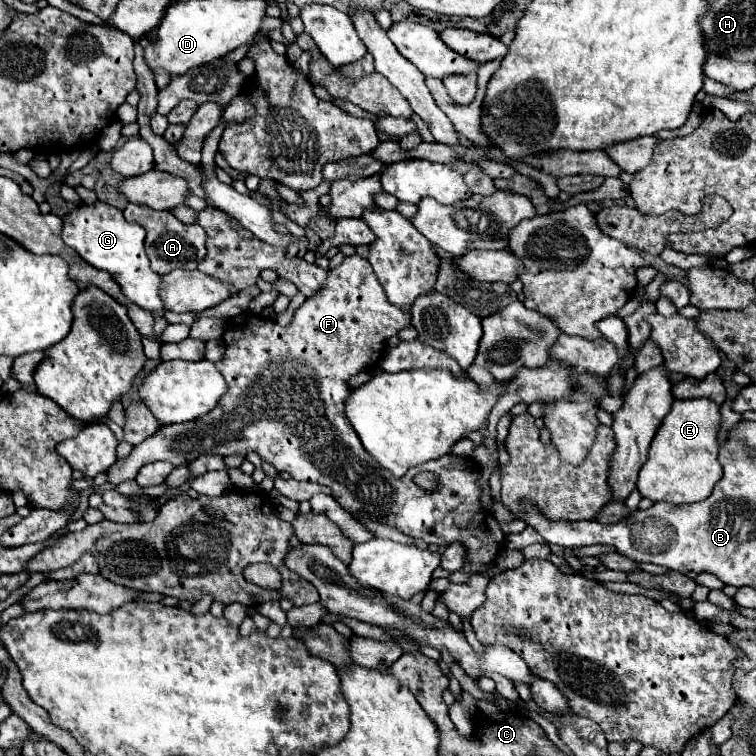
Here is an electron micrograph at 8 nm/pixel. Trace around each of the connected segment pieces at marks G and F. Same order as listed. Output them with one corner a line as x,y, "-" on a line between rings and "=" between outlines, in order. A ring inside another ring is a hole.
79,204
73,212
63,218
63,232
61,238
67,246
75,248
79,256
97,270
105,270
111,278
119,284
121,292
127,300
141,306
149,312
163,312
159,298
159,276
151,270
149,258
143,248
145,230
139,224
129,224
123,218
123,212
105,204
=
357,254
345,258
337,268
327,272
327,280
321,290
309,296
295,310
295,316
287,326
279,326
277,322
253,312
237,314
233,318
233,324
231,318
225,320
225,356
215,362
215,366
227,382
227,392
221,396
219,404
203,418
161,426
151,438
137,444
127,458
117,460
113,466
109,466
107,482
117,486
125,480
133,480
141,466
157,460
181,466
203,454
247,456
247,452
257,452
263,462
273,464
277,472
289,472
293,480
309,480
329,486
331,496
353,518
375,520
379,524
393,526
411,538
419,538
435,546
451,546
453,542
459,542
467,550
461,572
469,576
483,572
487,566
495,564
499,550
503,552
505,534
493,514
481,504
481,468
477,472
475,460
445,454
437,460
429,460
421,466
415,466
403,478
395,478
389,470
381,468
369,452
363,450
357,432
351,428
343,414
343,402
351,392
347,384
349,376
365,372
369,366
375,366
379,356
383,356
385,352
385,340
407,326
409,314
385,302
385,294
381,290
381,284
377,282
377,276
373,274
373,268
365,258
-
425,470
435,474
435,490
423,490
415,484
413,478

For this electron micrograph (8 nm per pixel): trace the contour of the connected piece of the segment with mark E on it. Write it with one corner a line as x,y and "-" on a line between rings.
709,398
673,402
671,412
663,418
651,442
647,462
637,480
637,490
643,498
649,498
651,502
663,500
671,504
693,504
711,494
723,474
717,460
717,432
721,428
719,408
721,406

